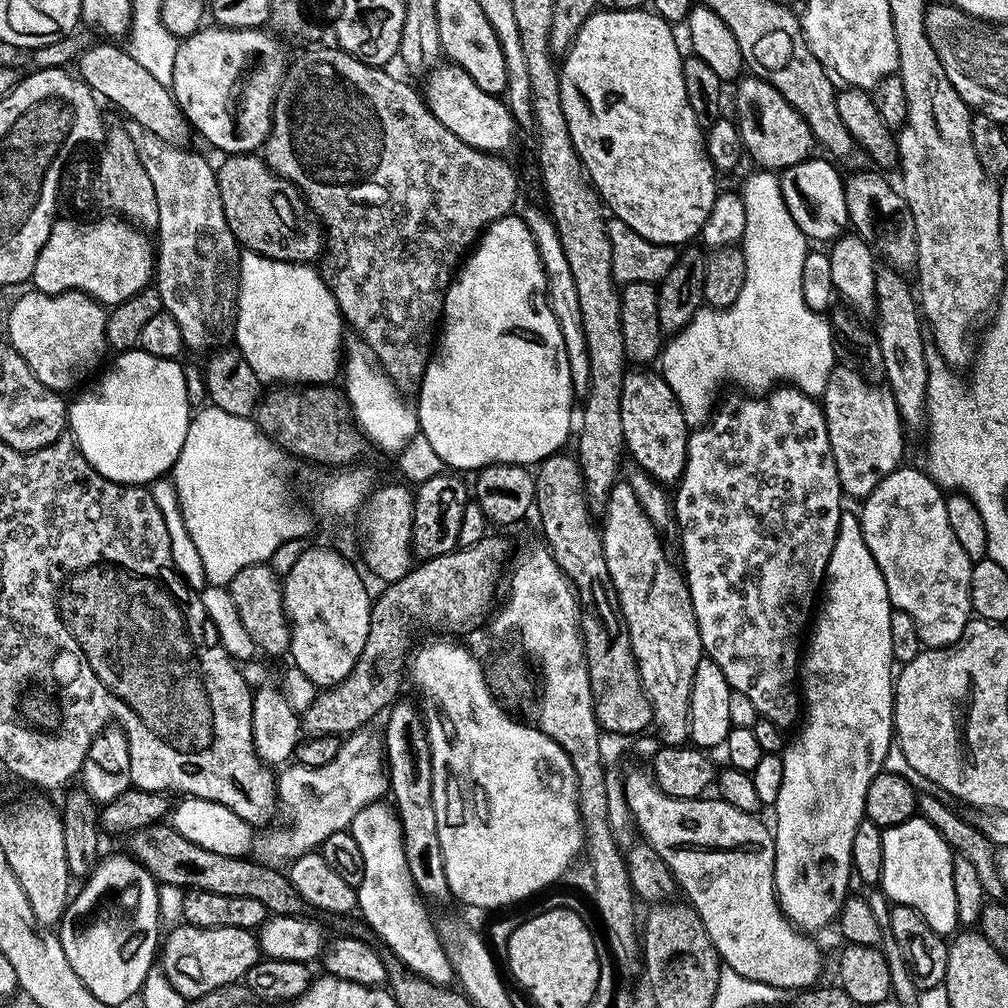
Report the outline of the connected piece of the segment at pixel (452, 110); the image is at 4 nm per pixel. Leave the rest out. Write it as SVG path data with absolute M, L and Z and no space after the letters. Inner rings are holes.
M451 62L441 63L427 77L426 103L434 118L446 126L450 134L462 138L466 146L474 146L480 152L504 154L516 140L518 125L499 95L492 95L475 84L470 74Z

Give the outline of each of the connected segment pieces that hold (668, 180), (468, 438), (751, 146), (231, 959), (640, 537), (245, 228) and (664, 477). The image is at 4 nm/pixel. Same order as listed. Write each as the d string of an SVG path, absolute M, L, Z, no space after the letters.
M635 8L634 10L597 10L592 13L592 15L586 18L586 22L578 30L578 34L572 40L572 46L568 49L566 55L563 57L563 62L559 65L559 75L560 75L560 92L561 92L561 106L562 110L565 112L565 120L569 126L569 136L573 140L573 146L576 147L576 152L580 156L581 162L584 164L584 170L587 173L587 177L592 185L599 193L599 196L604 201L607 211L611 213L613 217L622 222L626 222L626 226L630 226L630 230L634 230L638 234L642 234L642 238L646 238L650 242L655 244L671 244L673 246L684 246L689 242L695 241L697 237L701 235L704 223L710 215L711 207L714 206L716 200L716 195L718 193L718 187L716 187L716 178L718 178L718 171L715 165L712 164L711 158L708 156L707 146L705 144L705 133L702 131L702 125L696 121L694 118L694 110L690 110L688 105L688 99L686 98L686 82L682 78L682 66L684 65L682 59L682 51L676 45L676 36L672 33L674 30L673 25L668 23L663 17L656 14L652 10L641 10Z
M509 214L503 216L502 219L495 220L494 223L489 224L488 227L484 230L479 242L477 243L477 246L469 253L469 256L465 259L465 262L461 265L461 268L453 277L451 284L449 284L448 287L445 289L441 334L443 332L443 328L444 332L442 334L441 342L439 339L437 348L435 349L433 356L428 361L428 365L424 370L424 375L421 376L421 381L418 385L418 391L420 392L418 394L418 406L416 405L416 413L418 416L420 434L428 439L428 441L430 442L430 446L434 446L434 454L438 454L438 458L440 459L441 465L448 467L449 464L449 466L452 467L449 469L460 470L456 468L470 468L470 471L476 472L486 467L487 465L492 464L522 464L525 466L536 466L540 463L543 463L543 460L546 457L557 455L563 449L561 447L567 442L570 436L571 428L573 431L574 416L572 420L572 404L574 402L574 398L572 396L572 392L574 393L574 385L572 382L572 371L570 369L570 360L567 352L566 337L564 338L562 328L557 320L559 319L559 317L557 316L557 313L553 312L548 301L546 276L544 272L544 267L539 258L537 245L538 244L535 240L534 234L529 229L525 220L523 220L519 215L516 214Z
M748 74L736 86L734 121L740 132L743 151L749 157L752 155L756 166L764 170L781 170L802 163L813 155L810 126L806 126L802 114L798 114L798 110L794 110L794 106L790 106L774 86L770 86L770 82Z
M187 922L177 923L173 928L176 929L162 940L162 971L170 986L174 986L187 1001L202 994L210 994L210 990L243 981L250 966L262 958L260 941L255 931L234 926L199 928Z
M617 482L615 486L609 490L606 497L606 503L604 512L604 528L602 524L602 539L604 541L604 557L606 558L606 566L608 567L608 579L612 585L614 593L614 599L618 605L618 611L622 617L622 623L628 634L628 644L632 648L632 656L636 659L636 670L640 678L643 691L646 693L650 707L654 713L655 723L660 723L660 732L665 736L667 743L672 746L679 745L681 742L689 739L689 708L691 706L691 686L692 679L695 676L695 671L698 670L698 662L704 652L704 647L700 641L700 631L698 630L698 622L696 621L696 615L694 614L694 606L692 605L692 599L690 598L690 590L688 589L688 581L681 569L676 568L668 561L668 556L664 553L664 548L660 545L660 536L657 529L654 527L652 520L644 512L643 507L639 504L638 498L635 496L635 492L632 489L631 483Z
M228 154L215 169L219 193L222 198L222 210L225 211L226 222L234 234L237 245L249 252L256 252L271 260L291 260L293 262L312 262L321 255L316 249L316 242L306 244L298 232L288 232L284 226L288 224L304 224L314 222L311 215L306 214L306 201L293 184L283 180L269 168L259 155Z
M629 371L625 375L620 395L624 446L627 455L636 459L636 468L641 473L647 473L664 486L672 486L684 472L684 463L688 457L690 427L684 421L686 412L677 402L674 390L670 390L663 375L655 371L636 371L640 372Z

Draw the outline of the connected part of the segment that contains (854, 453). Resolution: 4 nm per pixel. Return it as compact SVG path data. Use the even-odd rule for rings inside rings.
M837 366L828 375L828 384L824 388L822 397L822 407L840 479L841 493L845 497L860 496L859 498L866 498L876 489L878 482L882 482L882 478L886 478L902 464L900 458L904 452L904 428L906 429L906 424L901 419L899 408L895 404L894 394L883 383L873 382L863 371L855 372L852 368Z

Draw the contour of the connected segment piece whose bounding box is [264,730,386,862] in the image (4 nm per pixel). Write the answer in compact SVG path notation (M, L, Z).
M359 730L351 733L339 745L335 760L328 764L327 767L307 768L300 763L293 763L291 766L285 767L284 773L275 777L276 782L276 798L278 808L284 811L284 816L288 819L288 825L280 828L277 832L272 832L264 840L264 852L269 856L269 861L285 860L291 862L297 856L306 854L313 850L319 849L326 838L332 834L348 830L351 826L351 820L359 809L377 799L376 787L386 776L386 759L385 749L382 747L382 740L379 735L368 732L370 730Z

